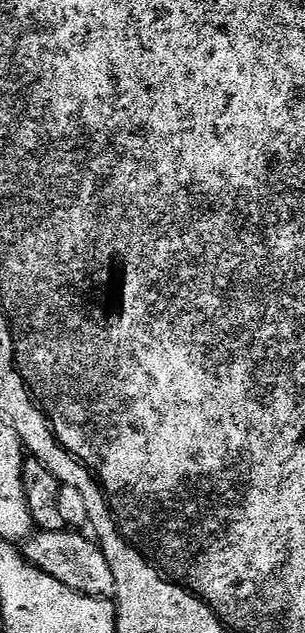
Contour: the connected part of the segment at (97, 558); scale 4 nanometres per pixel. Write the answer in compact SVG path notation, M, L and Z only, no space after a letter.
M40 531L28 538L22 552L28 564L38 567L42 572L58 579L58 583L74 591L85 593L88 597L115 598L114 571L110 571L110 563L104 552L100 550L99 544L91 536L88 537L83 537L80 533L71 533L71 531L63 533Z

